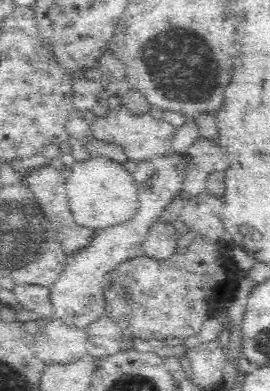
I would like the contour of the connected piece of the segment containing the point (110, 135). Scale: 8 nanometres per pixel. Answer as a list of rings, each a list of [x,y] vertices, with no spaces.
[[[121,104],[120,108],[114,106],[114,109],[108,112],[108,116],[97,117],[90,130],[90,137],[121,146],[129,160],[134,163],[144,161],[156,154],[166,155],[171,150],[170,144],[175,134],[175,128],[169,122],[158,120],[149,112],[136,115]]]

